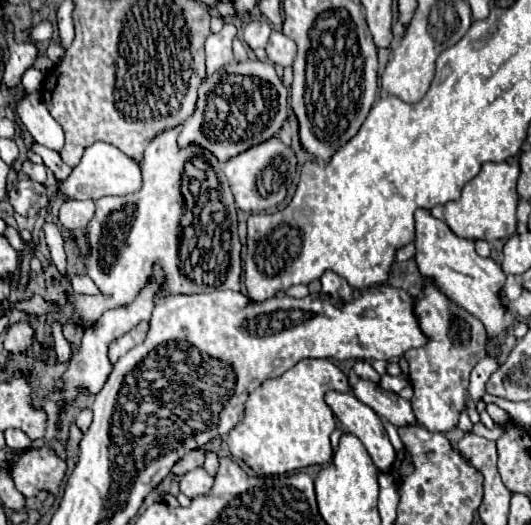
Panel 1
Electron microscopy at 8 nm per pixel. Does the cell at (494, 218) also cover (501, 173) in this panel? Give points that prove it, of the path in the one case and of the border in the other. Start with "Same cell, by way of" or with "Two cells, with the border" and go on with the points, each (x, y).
Same cell, by way of (492, 196)

